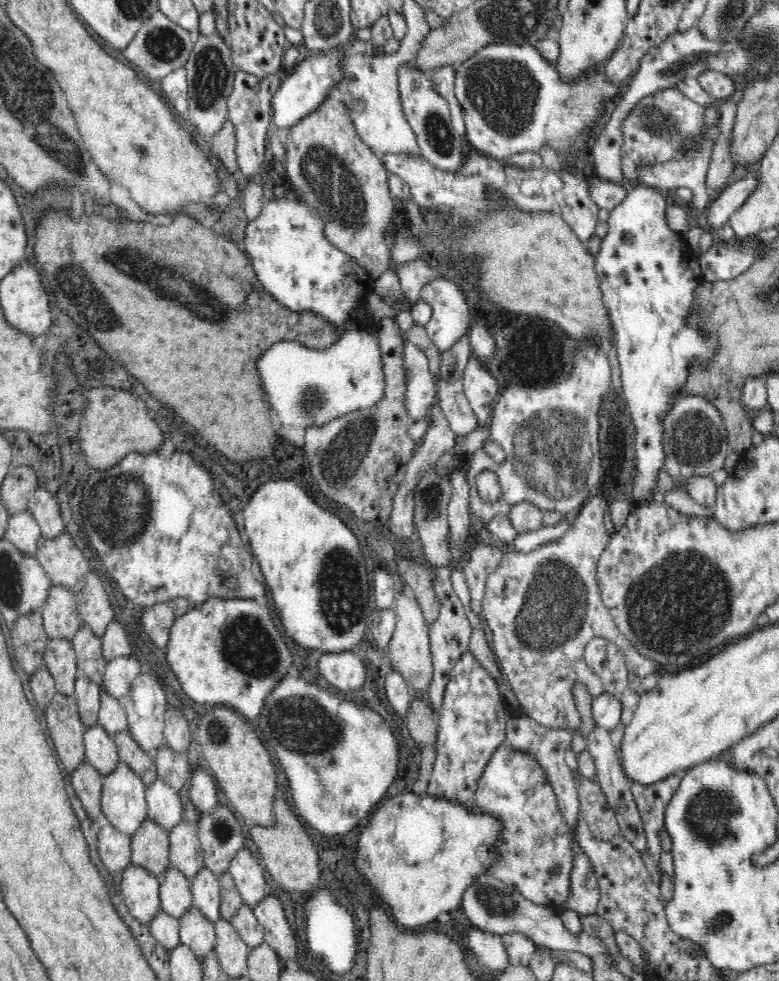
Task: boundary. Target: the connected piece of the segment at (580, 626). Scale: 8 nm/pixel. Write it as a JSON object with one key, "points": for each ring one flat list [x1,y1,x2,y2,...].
{"points":[[599,488,595,494,588,497,587,503,578,509,572,526,559,539,539,546,529,553,506,549,498,566,487,576,484,586,482,616,488,622,488,630,492,634,490,644,498,660,497,666,528,718,538,725,555,730,570,730,576,733,580,728,580,715,572,692,576,683,584,683,592,697,605,692,602,681,584,662,582,654,586,643,594,637,602,637,611,641,622,640,622,644,631,644,619,632,610,611,605,607,597,583,598,560,610,536,603,523,606,507,606,498,603,497,602,488]]}

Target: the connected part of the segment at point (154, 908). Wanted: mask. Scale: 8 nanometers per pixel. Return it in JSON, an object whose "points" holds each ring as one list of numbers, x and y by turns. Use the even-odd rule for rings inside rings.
{"points":[[130,864,121,872,119,881,119,890,130,914,148,924,161,909,160,878,144,867]]}

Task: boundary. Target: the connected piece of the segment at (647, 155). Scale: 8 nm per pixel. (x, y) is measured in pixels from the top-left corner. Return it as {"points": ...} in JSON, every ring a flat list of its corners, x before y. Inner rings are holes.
{"points":[[678,88,658,90,658,92,642,98,620,126,622,135,624,135,624,144,622,144,624,183,638,184,637,168,640,165,663,163,677,158,688,141,702,135,704,119,705,108,703,105,690,100]]}

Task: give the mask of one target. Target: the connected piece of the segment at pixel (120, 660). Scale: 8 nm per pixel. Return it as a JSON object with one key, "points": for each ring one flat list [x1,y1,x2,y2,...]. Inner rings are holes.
{"points":[[119,656,109,660,103,676,101,686,114,697,122,700,130,692,134,678,140,674,140,662,135,656]]}

